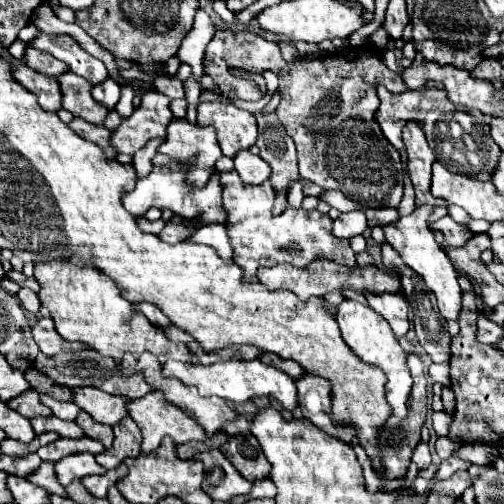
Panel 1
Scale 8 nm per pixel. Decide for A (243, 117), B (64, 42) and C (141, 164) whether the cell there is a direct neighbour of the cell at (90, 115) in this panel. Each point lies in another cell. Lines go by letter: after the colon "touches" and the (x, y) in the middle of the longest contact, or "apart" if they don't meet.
A: apart
B: touches (80, 76)
C: apart

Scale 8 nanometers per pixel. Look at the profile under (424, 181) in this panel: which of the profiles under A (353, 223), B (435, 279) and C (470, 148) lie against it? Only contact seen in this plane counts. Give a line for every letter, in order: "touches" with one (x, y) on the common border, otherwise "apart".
A: apart
B: touches (424, 205)
C: touches (424, 134)

